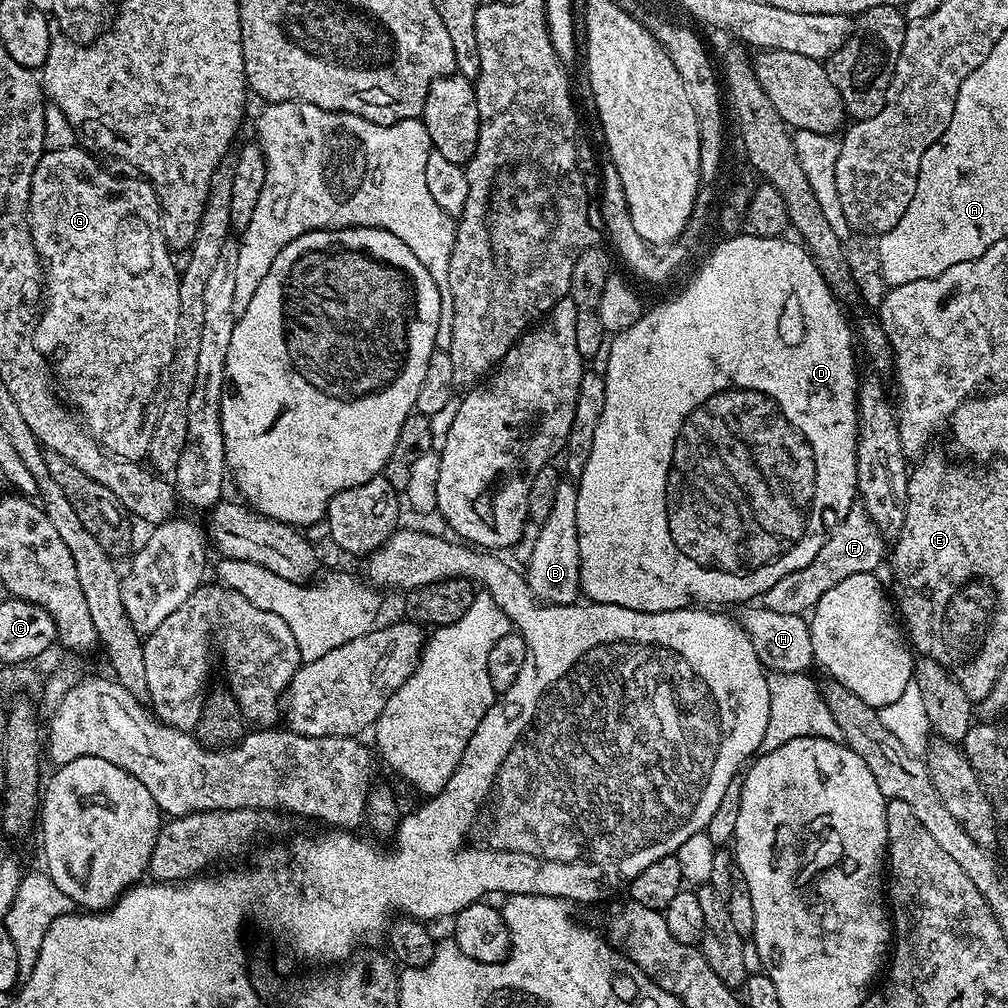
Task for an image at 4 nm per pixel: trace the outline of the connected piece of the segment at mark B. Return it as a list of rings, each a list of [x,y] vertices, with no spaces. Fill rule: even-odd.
[[[561,479],[558,494],[554,497],[554,510],[550,510],[546,522],[536,529],[536,541],[532,544],[532,553],[528,556],[526,579],[533,596],[541,604],[575,604],[581,599],[580,591],[580,555],[578,554],[578,494],[577,485],[571,479]]]

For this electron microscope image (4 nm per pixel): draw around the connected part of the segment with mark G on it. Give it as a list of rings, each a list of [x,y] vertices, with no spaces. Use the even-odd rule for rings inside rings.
[[[75,146],[66,150],[45,151],[38,166],[34,166],[34,178],[30,182],[28,225],[36,253],[50,268],[53,303],[39,328],[38,339],[43,352],[49,353],[52,359],[57,360],[57,372],[60,374],[56,380],[59,387],[62,392],[62,387],[64,387],[65,394],[63,392],[63,395],[70,401],[71,407],[78,413],[84,427],[92,433],[92,437],[100,441],[105,452],[111,452],[112,455],[120,456],[123,460],[140,462],[147,457],[150,438],[154,438],[154,426],[158,426],[158,414],[164,405],[164,395],[168,392],[168,373],[174,358],[176,339],[180,333],[178,330],[180,272],[178,264],[176,268],[175,262],[172,261],[173,253],[164,241],[164,231],[160,225],[160,203],[156,197],[155,188],[139,174],[128,174],[132,176],[126,177],[123,184],[118,177],[111,176],[108,172],[92,172],[92,167],[96,164],[95,158],[97,159],[87,147]]]

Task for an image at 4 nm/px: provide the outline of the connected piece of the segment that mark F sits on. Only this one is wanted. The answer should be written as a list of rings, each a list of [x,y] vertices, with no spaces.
[[[854,506],[837,523],[839,524],[836,530],[825,537],[822,549],[809,566],[794,571],[793,574],[786,574],[785,578],[780,578],[770,590],[764,592],[760,598],[763,607],[777,611],[778,614],[803,615],[811,611],[818,599],[838,582],[842,582],[842,579],[852,574],[868,573],[879,569],[885,541],[863,508]]]

